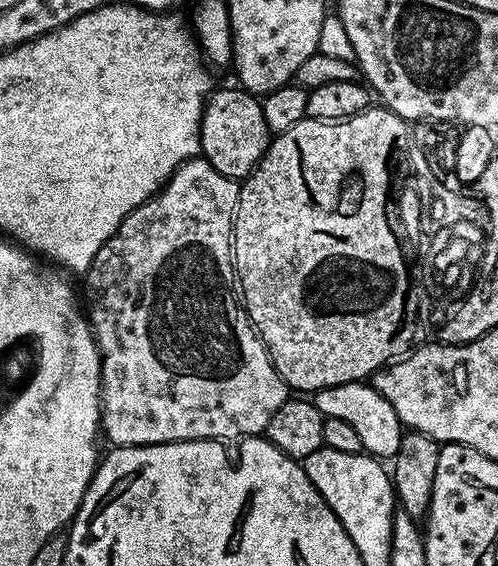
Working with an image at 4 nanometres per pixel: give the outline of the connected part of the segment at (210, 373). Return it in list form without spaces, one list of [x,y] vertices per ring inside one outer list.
[[[202,156],[191,158],[184,161],[174,175],[167,180],[166,185],[141,207],[137,207],[125,220],[121,223],[121,227],[117,227],[117,231],[107,242],[101,247],[101,251],[97,251],[97,255],[93,259],[93,263],[88,267],[85,280],[87,280],[87,301],[85,297],[85,309],[89,314],[91,323],[91,331],[95,334],[95,341],[99,344],[99,360],[103,362],[103,379],[101,382],[101,429],[112,442],[115,447],[124,445],[164,445],[170,441],[213,441],[216,439],[228,439],[227,437],[253,437],[262,434],[267,428],[269,419],[273,419],[273,415],[280,407],[289,400],[289,390],[287,385],[281,379],[281,375],[275,369],[275,364],[271,362],[271,357],[267,354],[267,347],[263,344],[254,325],[251,324],[250,317],[246,312],[241,311],[240,302],[237,300],[237,278],[235,276],[235,258],[233,256],[233,234],[235,231],[235,208],[239,202],[240,182],[233,177],[221,175],[221,171],[217,171],[217,167],[213,167],[208,161],[203,160]]]

